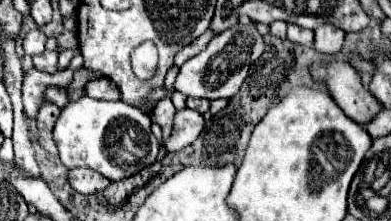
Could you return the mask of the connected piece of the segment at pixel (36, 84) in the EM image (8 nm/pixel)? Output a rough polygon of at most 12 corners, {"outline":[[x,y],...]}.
{"outline":[[76,54],[62,72],[48,74],[36,68],[24,72],[22,100],[30,118],[36,118],[44,88],[72,80],[84,64]]}

